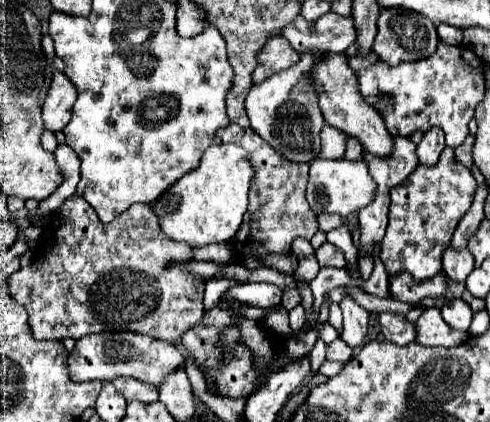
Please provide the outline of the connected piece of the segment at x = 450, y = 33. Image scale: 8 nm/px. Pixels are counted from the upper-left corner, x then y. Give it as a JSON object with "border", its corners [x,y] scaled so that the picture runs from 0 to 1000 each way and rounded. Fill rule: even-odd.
{"border":[[[896,57],[892,81],[896,81],[900,100],[916,100],[916,104],[929,104],[929,109],[937,109],[941,95],[945,95],[945,76],[929,62],[916,62],[916,57]]]}

